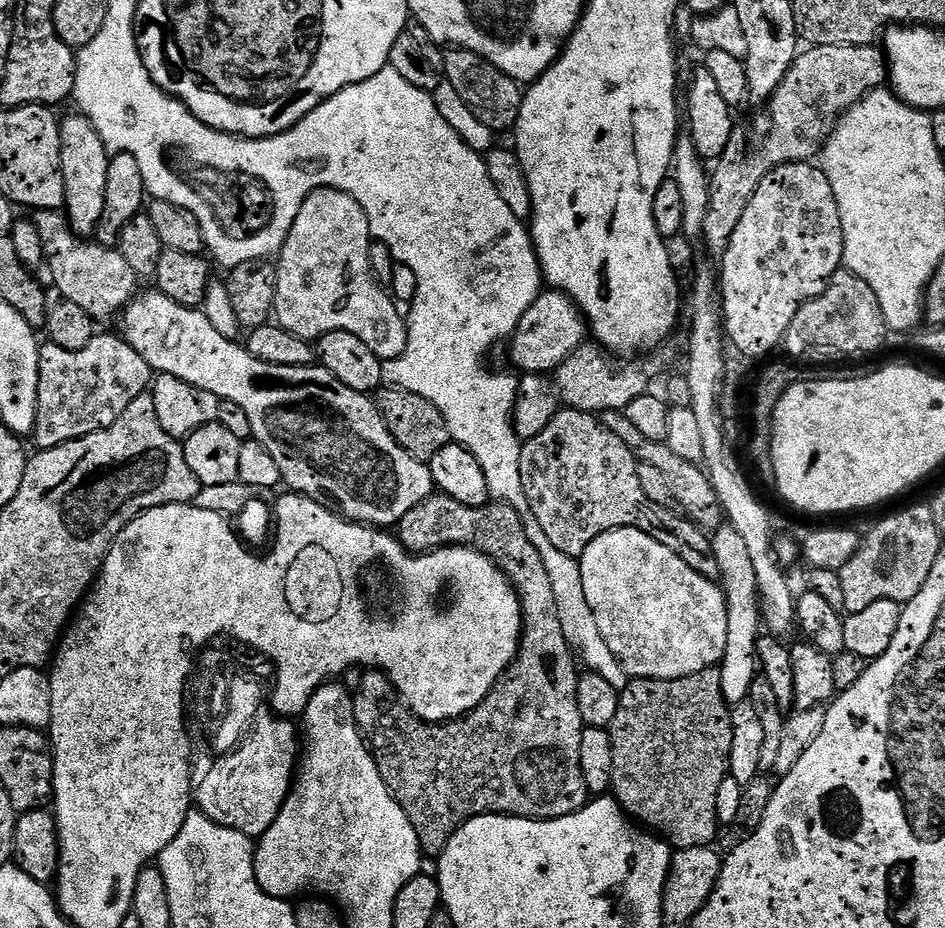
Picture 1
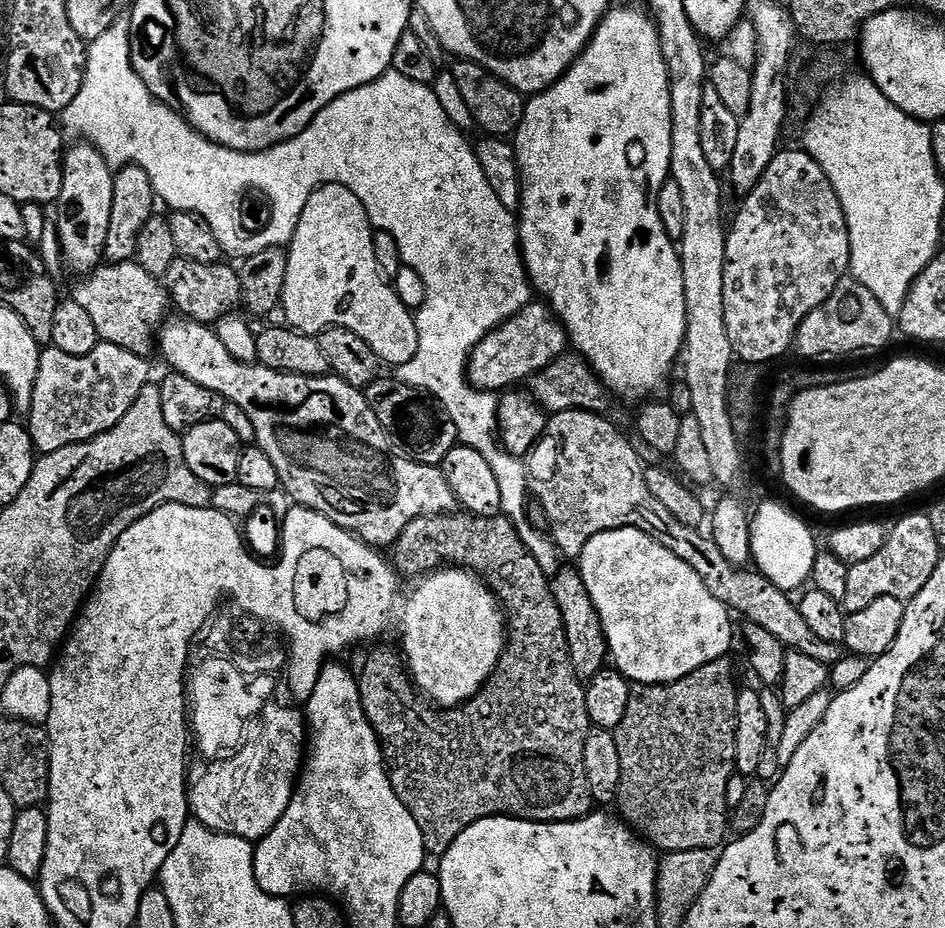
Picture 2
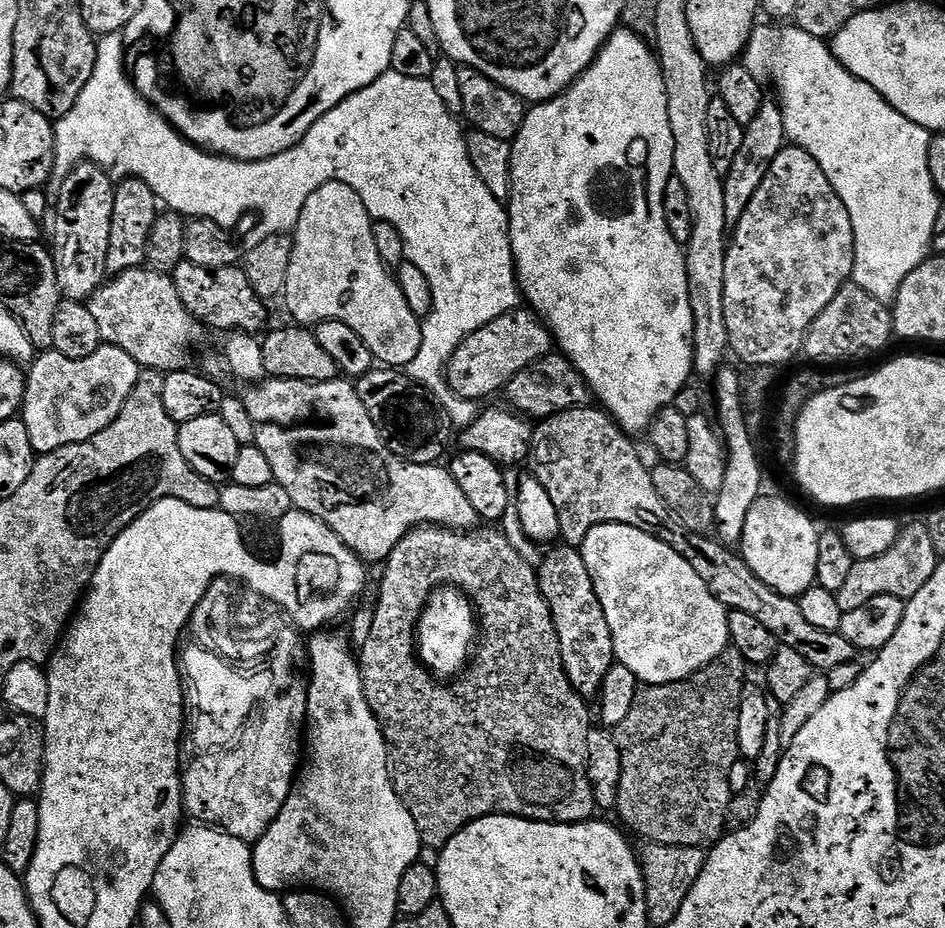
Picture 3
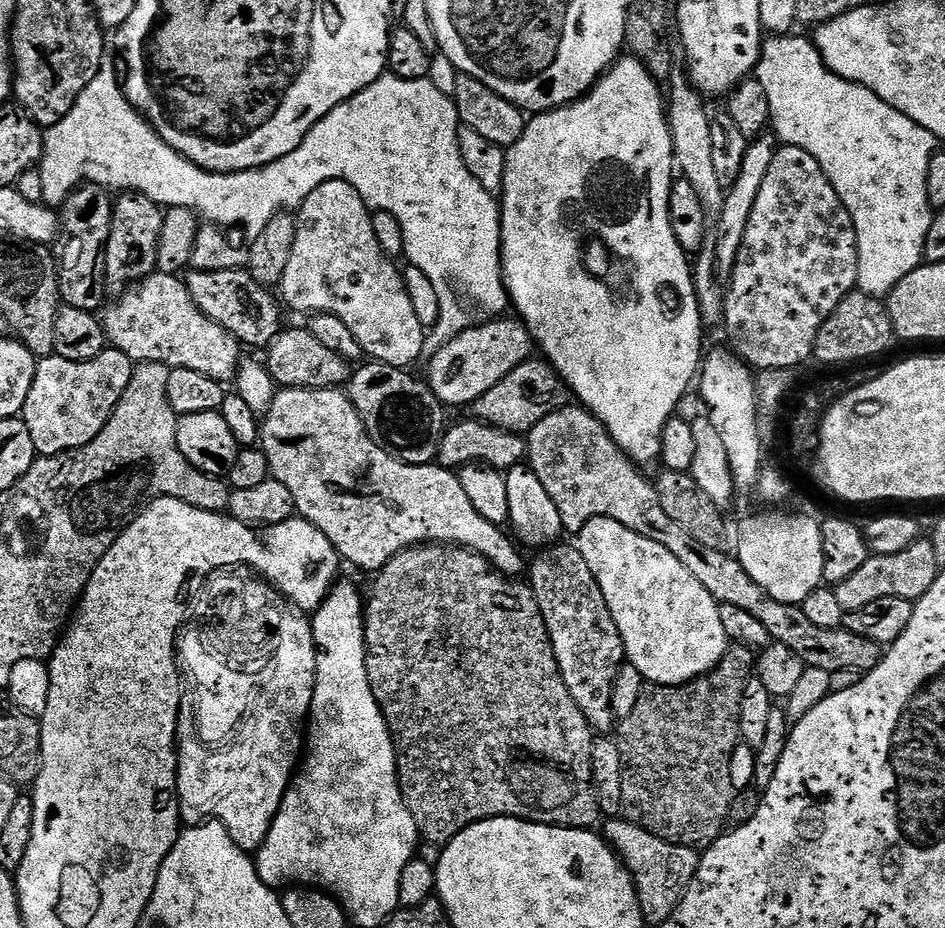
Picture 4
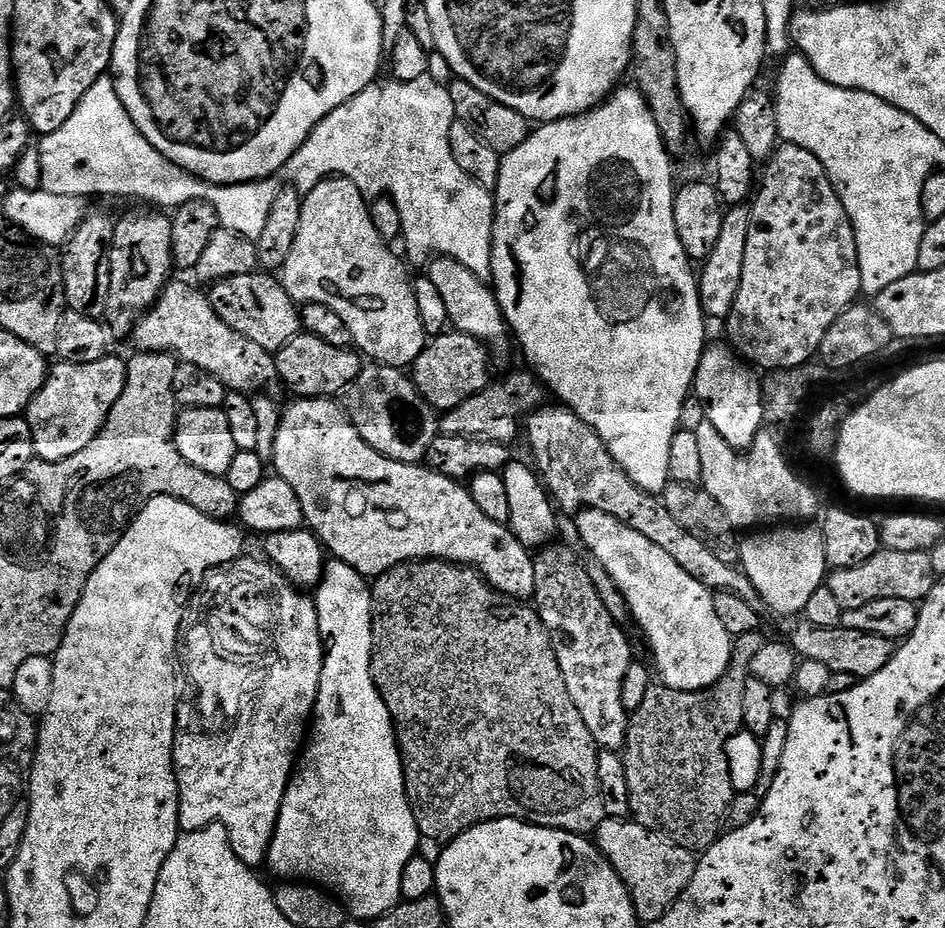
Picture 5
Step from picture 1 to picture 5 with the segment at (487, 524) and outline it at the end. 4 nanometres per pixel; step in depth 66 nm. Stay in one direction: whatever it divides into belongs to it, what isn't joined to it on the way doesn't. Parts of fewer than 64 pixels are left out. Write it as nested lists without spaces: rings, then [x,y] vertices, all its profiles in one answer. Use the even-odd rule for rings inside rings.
[[[413,560],[411,564],[400,564],[375,577],[371,589],[372,677],[396,728],[400,755],[404,757],[404,785],[420,835],[441,842],[457,840],[462,833],[488,820],[525,820],[528,824],[557,828],[563,832],[595,833],[596,827],[606,819],[598,782],[601,749],[590,730],[586,730],[586,722],[582,722],[582,714],[578,714],[578,706],[574,706],[570,690],[566,690],[566,678],[558,666],[558,654],[535,607],[513,596],[503,596],[498,589],[488,585],[475,568],[452,564],[448,560]]]

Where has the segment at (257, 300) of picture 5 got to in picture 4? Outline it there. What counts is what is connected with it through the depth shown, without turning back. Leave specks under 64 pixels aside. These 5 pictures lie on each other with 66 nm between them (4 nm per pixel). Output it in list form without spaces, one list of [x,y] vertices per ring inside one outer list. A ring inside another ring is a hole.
[[[243,267],[192,270],[183,277],[183,281],[188,287],[190,298],[194,298],[202,314],[218,322],[218,326],[227,330],[235,340],[240,341],[241,345],[248,347],[249,344],[252,348],[267,349],[268,343],[282,330],[281,301],[274,295],[271,287],[260,284]]]

